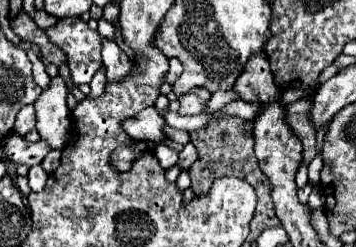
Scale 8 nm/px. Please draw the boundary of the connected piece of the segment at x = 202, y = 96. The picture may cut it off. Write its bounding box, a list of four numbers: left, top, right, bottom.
[179,87,211,115]

